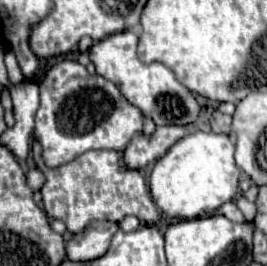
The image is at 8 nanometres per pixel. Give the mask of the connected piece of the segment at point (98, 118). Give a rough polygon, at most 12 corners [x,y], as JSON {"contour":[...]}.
{"contour":[[75,60],[39,82],[49,168],[125,150],[143,114]]}

